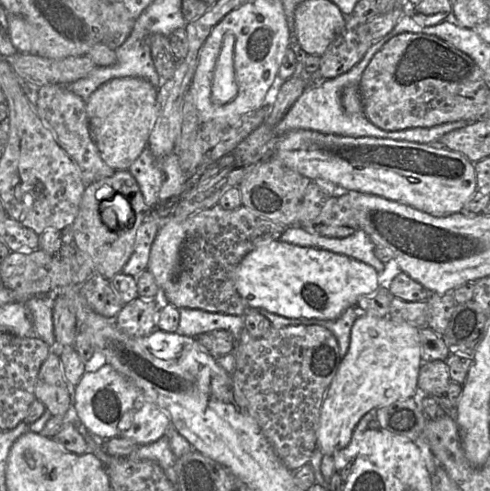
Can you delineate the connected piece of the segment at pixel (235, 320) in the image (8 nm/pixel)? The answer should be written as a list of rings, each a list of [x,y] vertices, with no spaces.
[[[178,308],[180,321],[176,333],[185,336],[196,336],[213,330],[228,330],[234,336],[234,348],[238,346],[244,316],[209,312],[195,308]]]

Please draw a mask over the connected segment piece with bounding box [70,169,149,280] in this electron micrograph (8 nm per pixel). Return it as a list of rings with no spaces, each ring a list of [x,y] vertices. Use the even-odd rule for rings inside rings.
[[[129,169],[116,170],[112,176],[95,181],[86,187],[80,202],[78,215],[70,228],[70,240],[83,255],[84,262],[91,262],[96,274],[111,280],[116,274],[122,272],[123,267],[131,257],[138,229],[148,212],[149,207]],[[116,193],[121,193],[130,200],[134,216],[126,228],[113,231],[103,223],[100,205],[104,200],[112,198]]]

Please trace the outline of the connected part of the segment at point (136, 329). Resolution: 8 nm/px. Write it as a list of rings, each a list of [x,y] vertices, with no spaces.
[[[140,298],[126,304],[116,316],[118,327],[131,337],[144,337],[157,328],[160,306],[155,298]]]

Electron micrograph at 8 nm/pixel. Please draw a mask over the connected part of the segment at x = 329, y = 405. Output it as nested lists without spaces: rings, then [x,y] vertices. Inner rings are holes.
[[[367,313],[358,316],[351,328],[349,349],[322,402],[317,431],[317,448],[322,454],[333,455],[346,447],[357,423],[368,411],[413,398],[421,363],[418,328]]]

